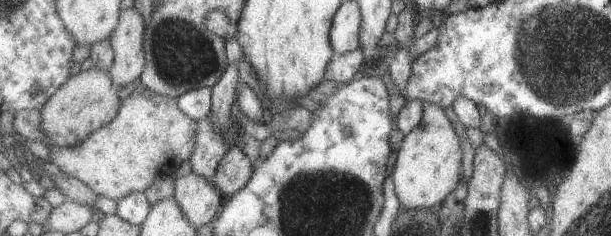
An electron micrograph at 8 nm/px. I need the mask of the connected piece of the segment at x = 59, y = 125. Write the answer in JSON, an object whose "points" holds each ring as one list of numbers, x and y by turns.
{"points":[[92,67,74,75,42,110,43,127,51,139,51,145,77,147,87,141,95,131,113,123,124,103,119,90,109,69]]}

